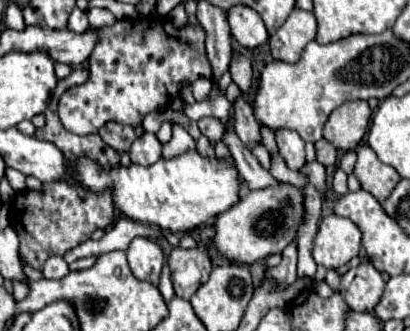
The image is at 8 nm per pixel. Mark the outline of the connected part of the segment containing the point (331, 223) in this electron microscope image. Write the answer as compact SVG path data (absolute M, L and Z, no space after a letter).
M331 214L321 220L313 240L313 258L319 266L339 268L355 258L359 250L361 232L349 218Z

